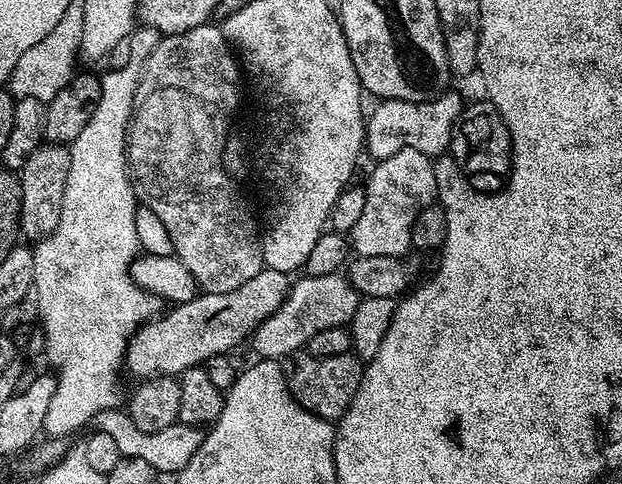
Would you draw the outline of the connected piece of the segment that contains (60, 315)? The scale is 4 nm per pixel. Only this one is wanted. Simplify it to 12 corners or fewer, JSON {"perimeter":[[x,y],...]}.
{"perimeter":[[79,179],[33,247],[55,362],[44,432],[120,406],[127,343],[161,300],[139,288],[121,183]]}

